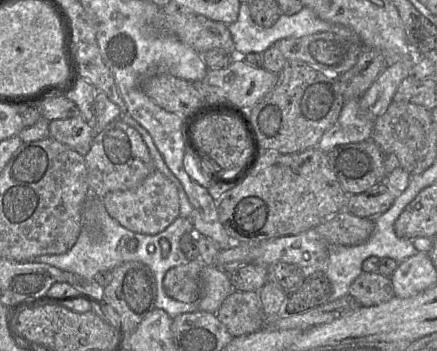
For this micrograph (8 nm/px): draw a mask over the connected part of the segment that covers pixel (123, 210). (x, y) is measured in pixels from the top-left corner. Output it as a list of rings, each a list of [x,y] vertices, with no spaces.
[[[154,170],[137,187],[106,194],[102,202],[108,214],[125,228],[140,234],[157,235],[180,216],[178,190],[160,171]]]

